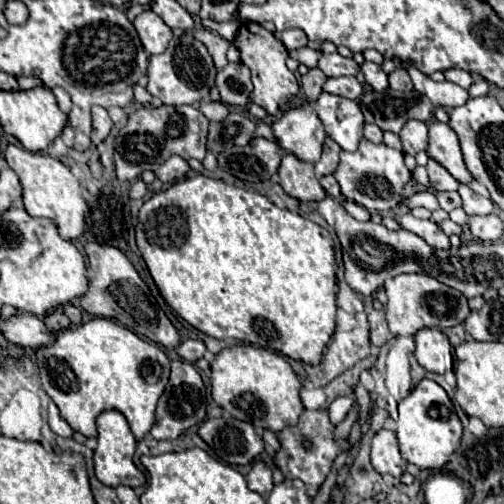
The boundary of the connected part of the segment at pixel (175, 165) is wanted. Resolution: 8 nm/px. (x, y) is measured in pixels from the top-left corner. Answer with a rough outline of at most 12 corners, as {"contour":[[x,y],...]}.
{"contour":[[171,157],[155,171],[159,181],[181,179],[190,167],[185,159]]}

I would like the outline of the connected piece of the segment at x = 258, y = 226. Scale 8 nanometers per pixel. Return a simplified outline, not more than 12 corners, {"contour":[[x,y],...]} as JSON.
{"contour":[[195,175],[137,247],[189,325],[317,365],[337,263],[317,223]]}

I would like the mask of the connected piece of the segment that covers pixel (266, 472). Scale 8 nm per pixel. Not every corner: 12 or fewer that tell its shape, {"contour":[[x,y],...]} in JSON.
{"contour":[[255,461],[247,473],[251,491],[269,495],[273,489],[271,469]]}

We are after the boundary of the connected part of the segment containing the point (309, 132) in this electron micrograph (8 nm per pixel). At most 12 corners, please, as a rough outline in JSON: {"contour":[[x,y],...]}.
{"contour":[[309,101],[271,123],[281,151],[319,161],[325,129]]}

